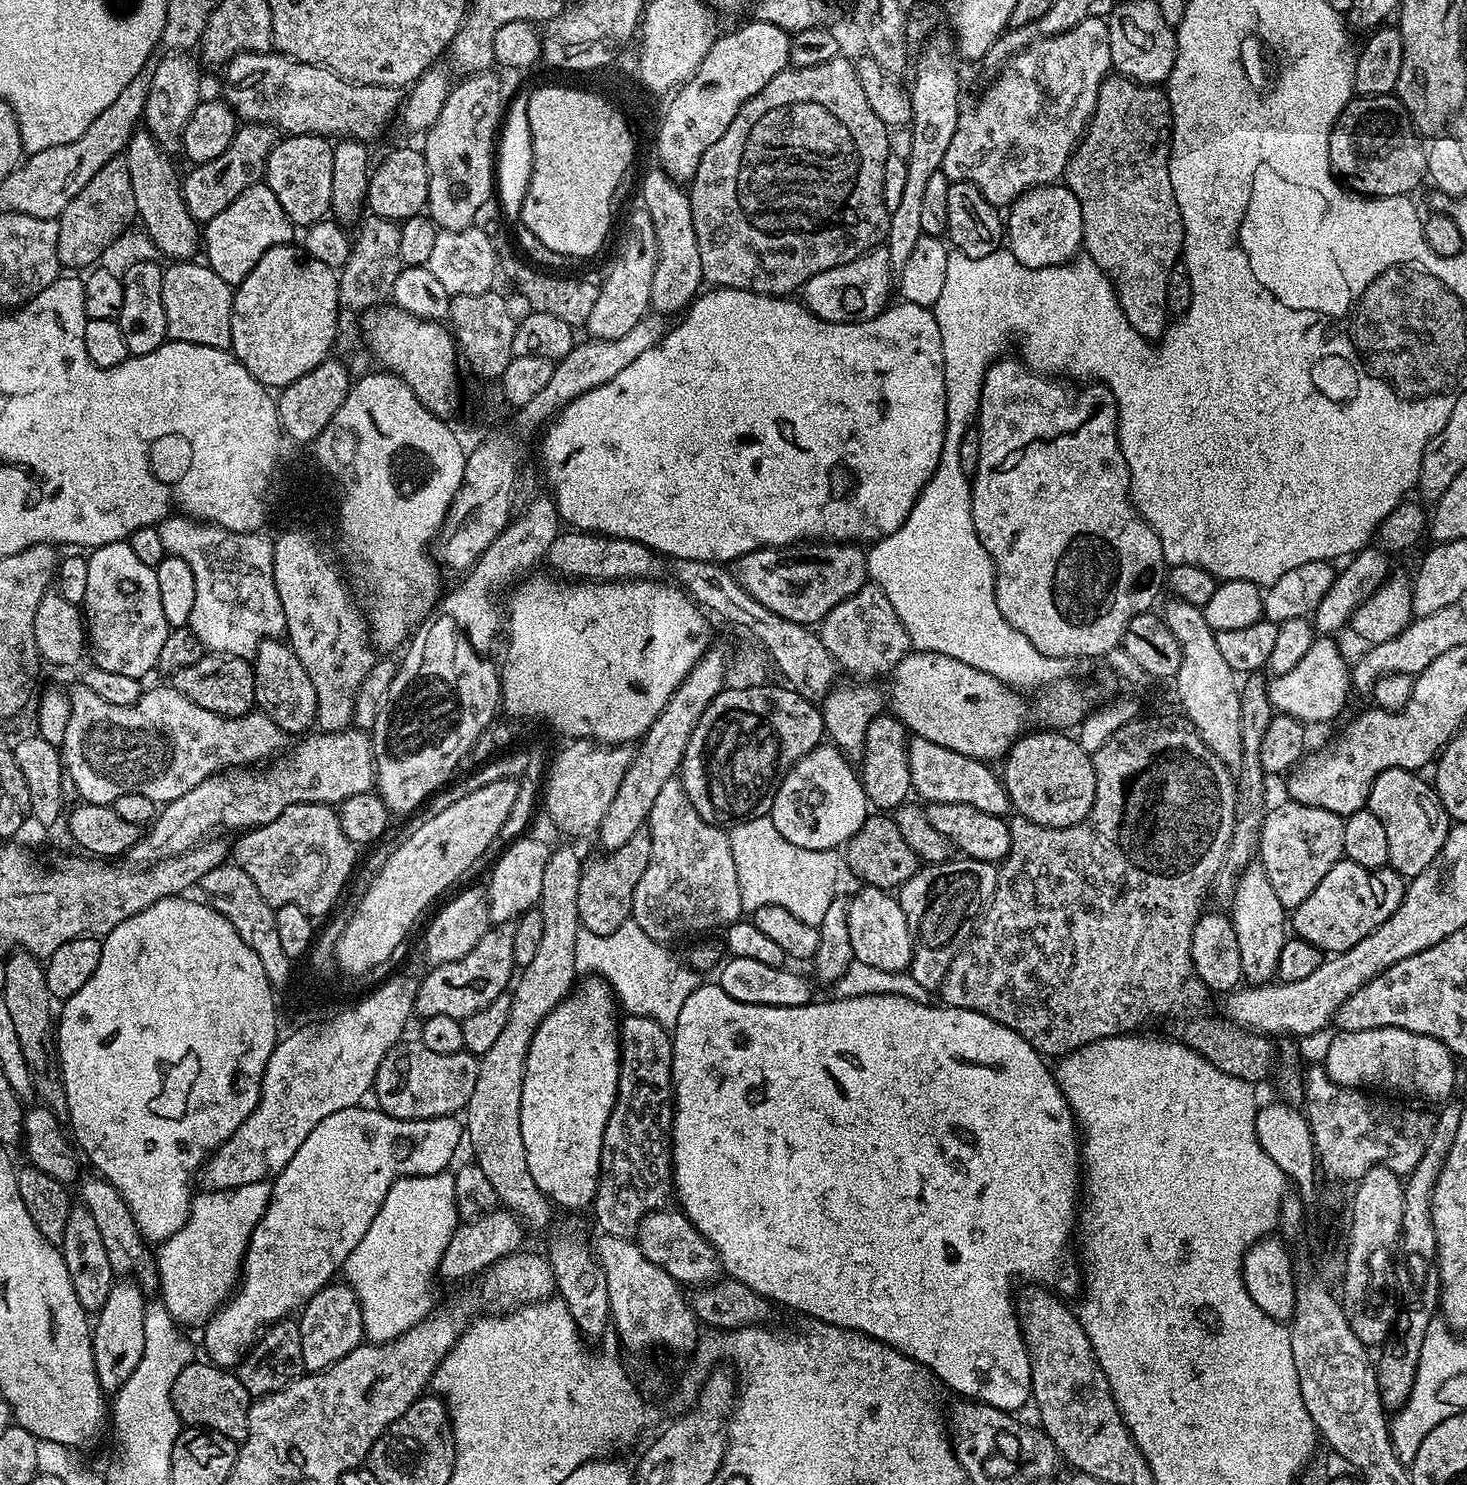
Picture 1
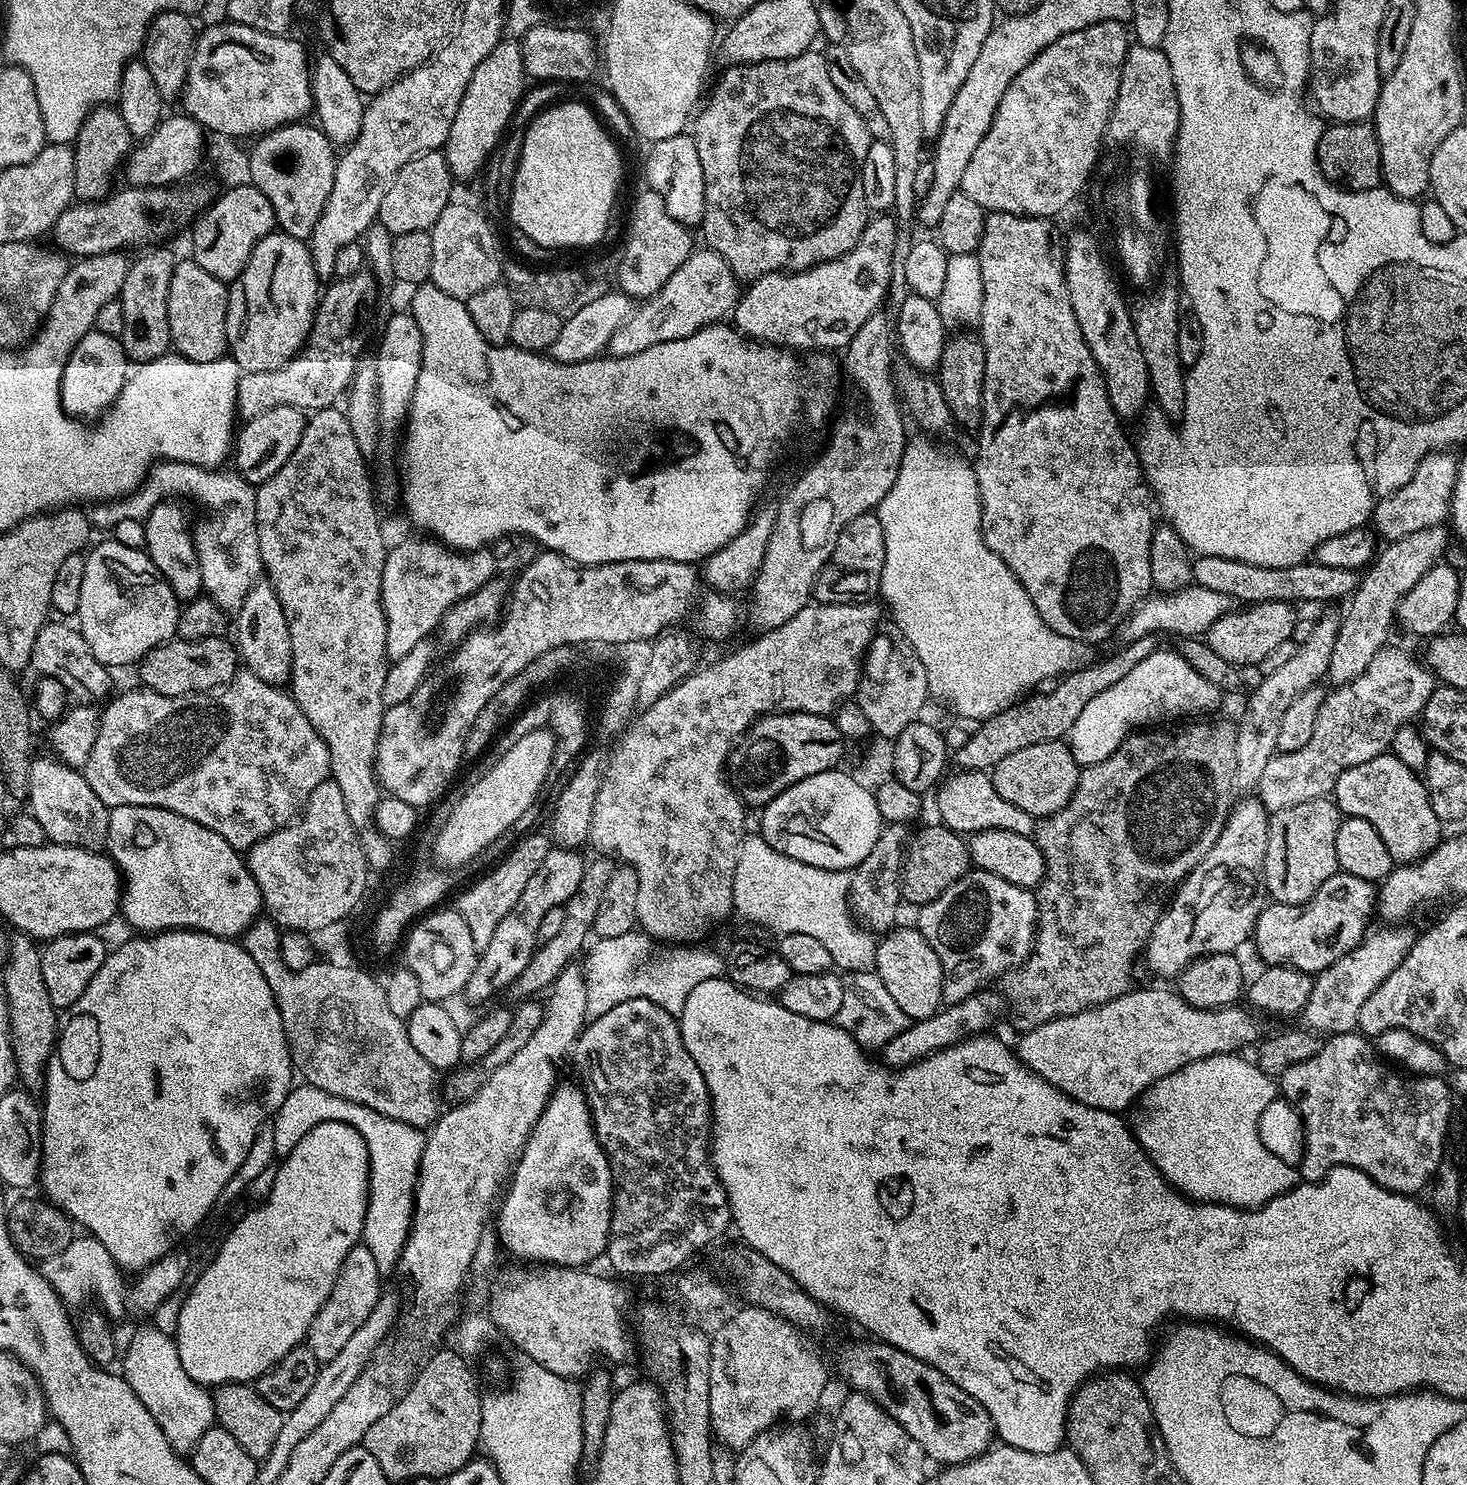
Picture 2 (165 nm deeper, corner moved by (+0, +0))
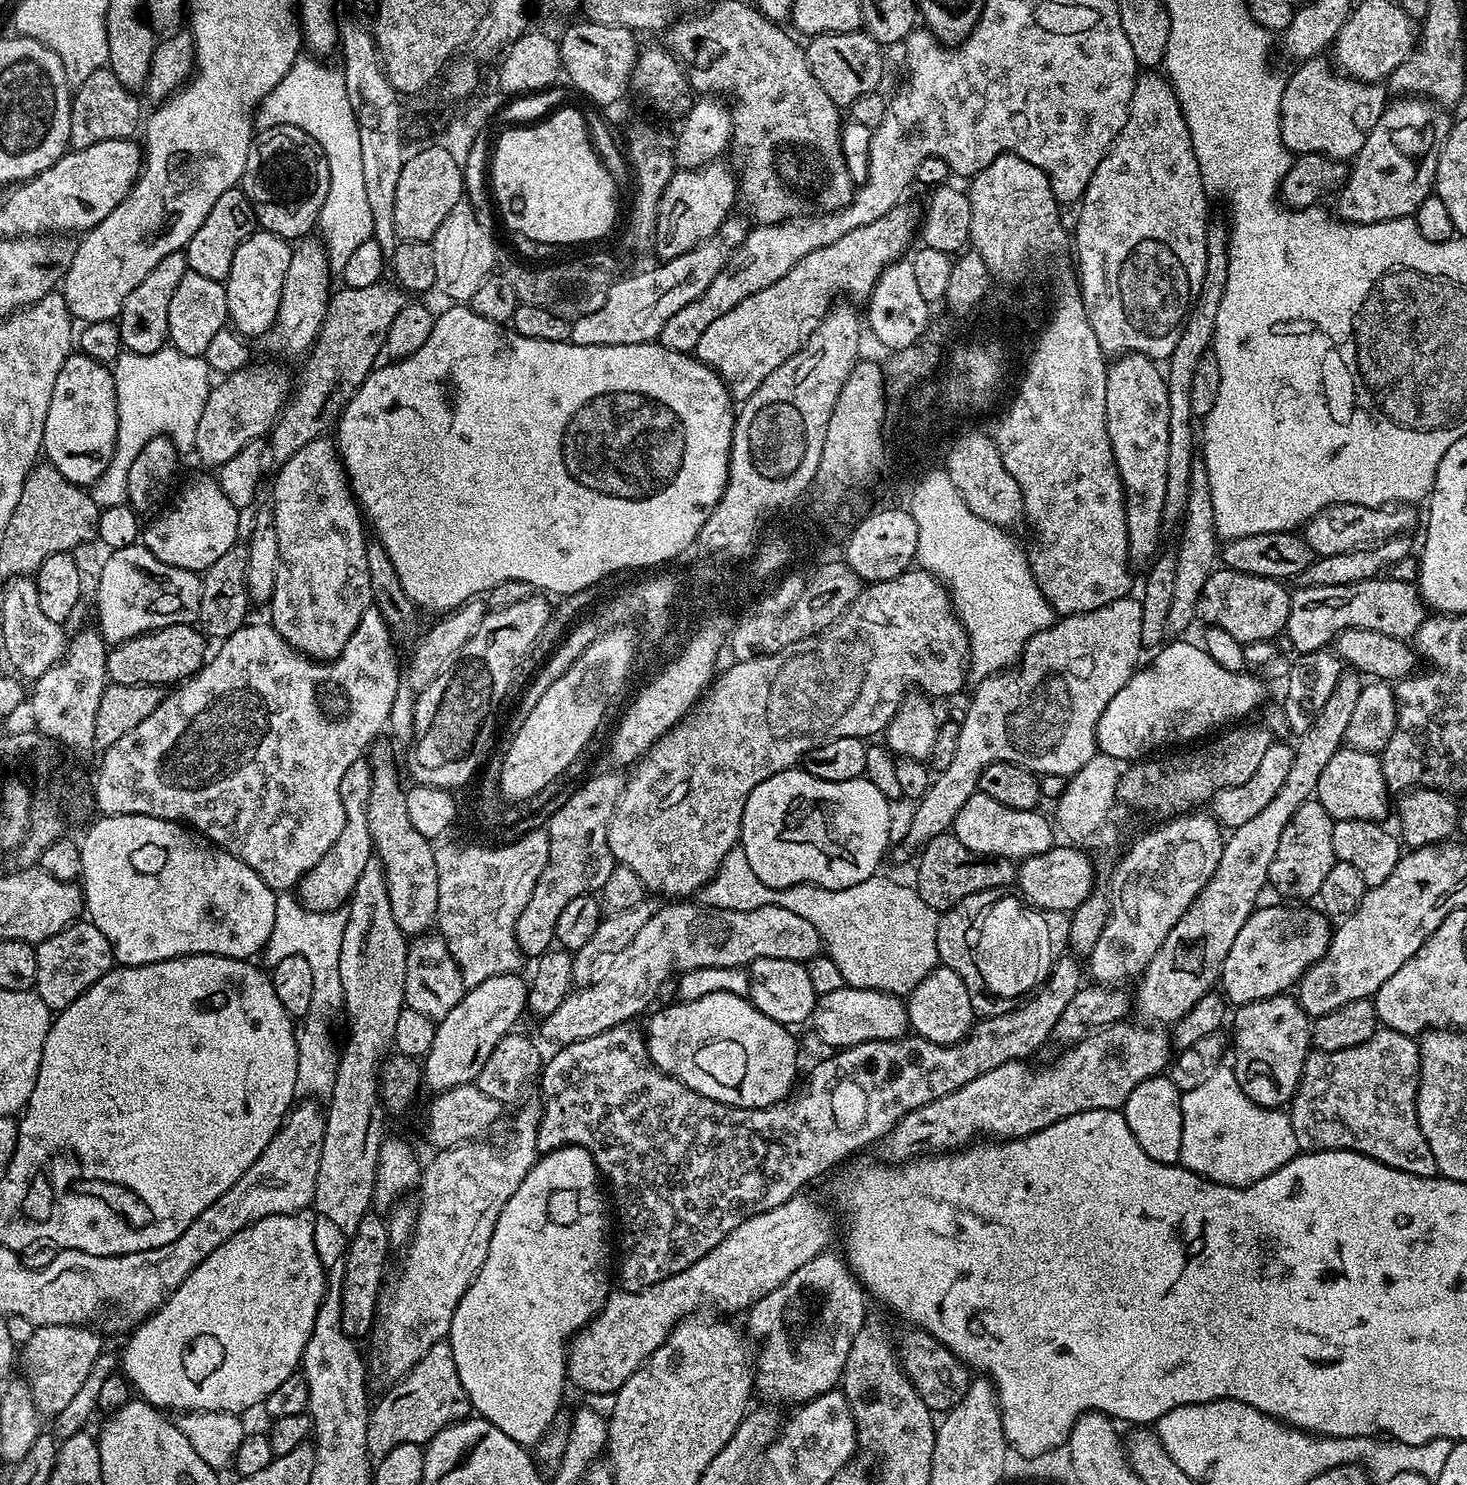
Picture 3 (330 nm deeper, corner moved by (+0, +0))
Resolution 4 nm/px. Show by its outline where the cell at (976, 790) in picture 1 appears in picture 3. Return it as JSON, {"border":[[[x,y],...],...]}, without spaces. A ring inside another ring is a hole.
{"border":[[[979,790],[966,798],[966,802],[962,802],[962,810],[958,810],[950,831],[971,852],[993,858],[1005,856],[1007,860],[1017,862],[1046,854],[1046,850],[1054,846],[1053,821],[1049,817],[1047,820],[1040,810],[1014,810],[1010,806],[1002,806],[1002,802],[994,802],[990,794],[982,794]]]}

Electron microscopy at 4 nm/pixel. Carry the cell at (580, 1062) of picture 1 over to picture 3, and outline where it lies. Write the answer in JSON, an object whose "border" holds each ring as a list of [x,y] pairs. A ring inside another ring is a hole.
{"border":[[[568,1144],[565,1148],[555,1148],[553,1152],[543,1153],[537,1159],[536,1165],[534,1165],[530,1171],[526,1174],[526,1178],[522,1178],[522,1186],[518,1186],[518,1190],[514,1190],[514,1194],[510,1194],[510,1202],[506,1202],[506,1206],[502,1206],[502,1214],[498,1214],[498,1222],[494,1222],[494,1234],[490,1238],[490,1250],[486,1250],[486,1262],[482,1262],[482,1270],[478,1270],[478,1274],[474,1278],[474,1282],[470,1282],[470,1286],[466,1290],[466,1294],[462,1294],[462,1302],[458,1302],[458,1310],[454,1310],[454,1318],[452,1319],[452,1325],[447,1334],[447,1341],[452,1345],[454,1350],[454,1366],[458,1366],[458,1378],[462,1378],[462,1386],[466,1390],[466,1394],[470,1398],[472,1407],[477,1417],[489,1420],[494,1426],[498,1426],[498,1430],[502,1430],[502,1434],[506,1434],[510,1438],[514,1438],[514,1442],[525,1446],[533,1446],[548,1432],[548,1427],[556,1420],[556,1415],[560,1412],[560,1403],[564,1400],[564,1384],[566,1388],[566,1381],[568,1380],[568,1346],[573,1336],[577,1332],[581,1332],[583,1328],[587,1328],[588,1324],[594,1319],[597,1314],[604,1308],[604,1303],[608,1301],[608,1297],[614,1288],[614,1268],[608,1263],[613,1263],[614,1260],[614,1220],[610,1215],[610,1204],[604,1196],[600,1193],[600,1188],[596,1185],[598,1181],[598,1169],[594,1158],[585,1148],[580,1148],[576,1144]]]}

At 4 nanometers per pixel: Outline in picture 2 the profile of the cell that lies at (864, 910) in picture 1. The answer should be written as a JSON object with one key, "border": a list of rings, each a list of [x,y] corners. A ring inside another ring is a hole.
{"border":[[[893,927],[876,941],[874,973],[909,1021],[928,1020],[942,1007],[944,967],[920,929]]]}

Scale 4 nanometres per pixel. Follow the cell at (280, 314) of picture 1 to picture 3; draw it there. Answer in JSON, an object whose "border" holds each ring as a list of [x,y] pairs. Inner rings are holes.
{"border":[[[257,230],[234,250],[234,262],[224,284],[228,299],[228,318],[231,327],[241,337],[263,337],[270,330],[278,314],[282,298],[282,282],[286,279],[286,266],[290,266],[293,245],[263,230]]]}

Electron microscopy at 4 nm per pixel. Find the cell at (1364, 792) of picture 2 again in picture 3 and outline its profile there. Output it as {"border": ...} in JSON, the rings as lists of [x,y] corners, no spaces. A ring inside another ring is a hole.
{"border":[[[1341,747],[1339,752],[1326,762],[1318,778],[1315,799],[1332,816],[1338,820],[1375,820],[1383,821],[1388,812],[1390,793],[1386,778],[1382,774],[1379,755],[1375,752],[1360,752],[1357,748]]]}

